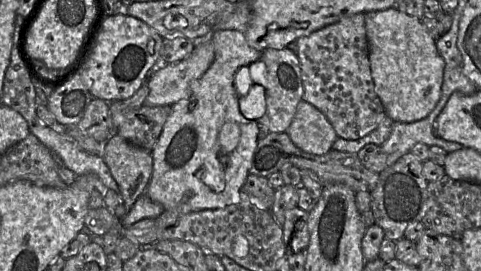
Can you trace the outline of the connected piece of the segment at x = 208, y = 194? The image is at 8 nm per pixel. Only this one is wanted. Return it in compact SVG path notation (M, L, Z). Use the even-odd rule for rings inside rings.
M217 30L211 34L215 58L209 69L190 86L190 96L171 106L171 112L164 124L157 144L152 150L153 171L148 185L147 196L160 203L164 209L177 209L183 213L206 209L220 209L233 203L250 174L253 157L258 144L259 124L246 118L239 104L235 87L235 75L242 66L249 66L261 59L262 52L252 48L244 34L238 30ZM228 122L240 126L241 139L231 152L225 152L219 140L222 127Z

